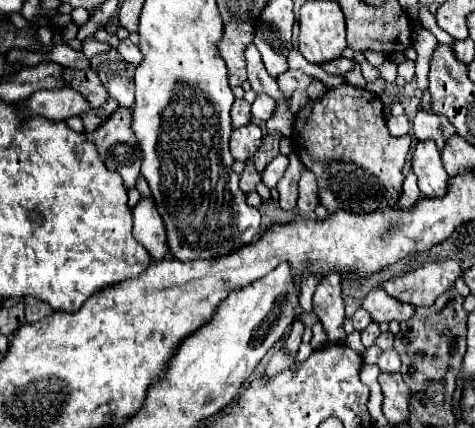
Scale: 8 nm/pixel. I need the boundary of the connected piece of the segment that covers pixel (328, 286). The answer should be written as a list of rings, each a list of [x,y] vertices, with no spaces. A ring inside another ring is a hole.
[[[328,273],[326,277],[320,279],[316,293],[314,293],[314,313],[320,317],[324,329],[328,331],[328,341],[338,341],[344,343],[346,333],[342,329],[344,323],[344,301],[342,301],[342,281],[340,281],[340,273]]]

